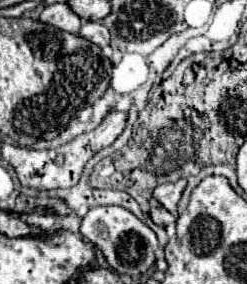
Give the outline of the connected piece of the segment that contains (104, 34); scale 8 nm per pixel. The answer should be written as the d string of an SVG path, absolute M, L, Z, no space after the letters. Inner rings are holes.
M82 20L82 28L80 28L80 36L84 36L86 40L98 44L100 48L110 44L110 32L106 30L106 26L102 26L102 22L92 22L92 20Z

